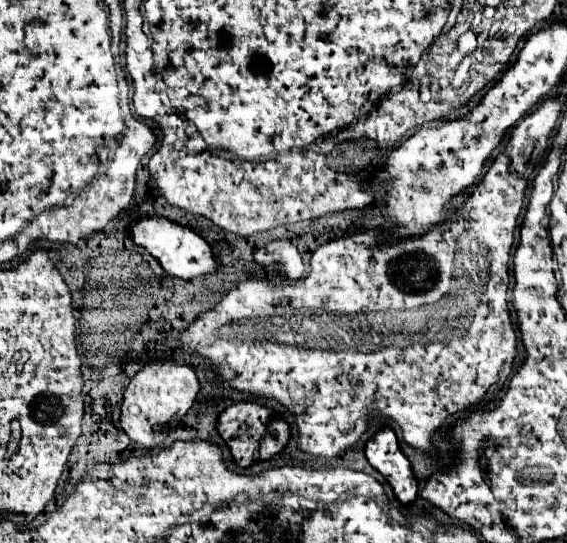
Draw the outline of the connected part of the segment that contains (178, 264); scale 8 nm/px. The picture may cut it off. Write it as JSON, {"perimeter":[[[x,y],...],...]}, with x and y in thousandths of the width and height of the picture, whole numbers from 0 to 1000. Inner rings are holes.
{"perimeter":[[[259,398],[259,401],[245,401],[228,409],[224,416],[228,438],[238,453],[256,457],[280,486],[284,494],[312,512],[323,516],[340,516],[340,512],[354,512],[365,505],[376,505],[383,497],[383,479],[372,468],[372,453],[337,420],[319,416],[312,409],[302,409],[295,401],[280,401],[280,398]]]}

